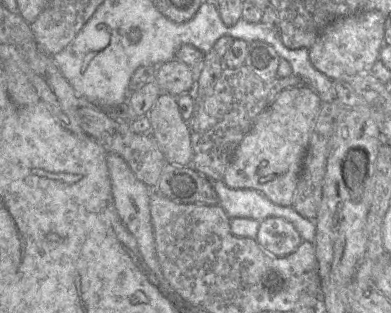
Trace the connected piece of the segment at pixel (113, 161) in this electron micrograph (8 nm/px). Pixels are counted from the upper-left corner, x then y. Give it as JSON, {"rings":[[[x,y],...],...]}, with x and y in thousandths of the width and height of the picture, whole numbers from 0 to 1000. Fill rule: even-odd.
{"rings":[[[274,489],[274,530],[299,681],[320,725],[345,760],[355,805],[376,853],[407,898],[419,898],[399,818],[396,760],[384,684],[389,604],[350,572],[325,518],[309,498],[292,489]]]}

